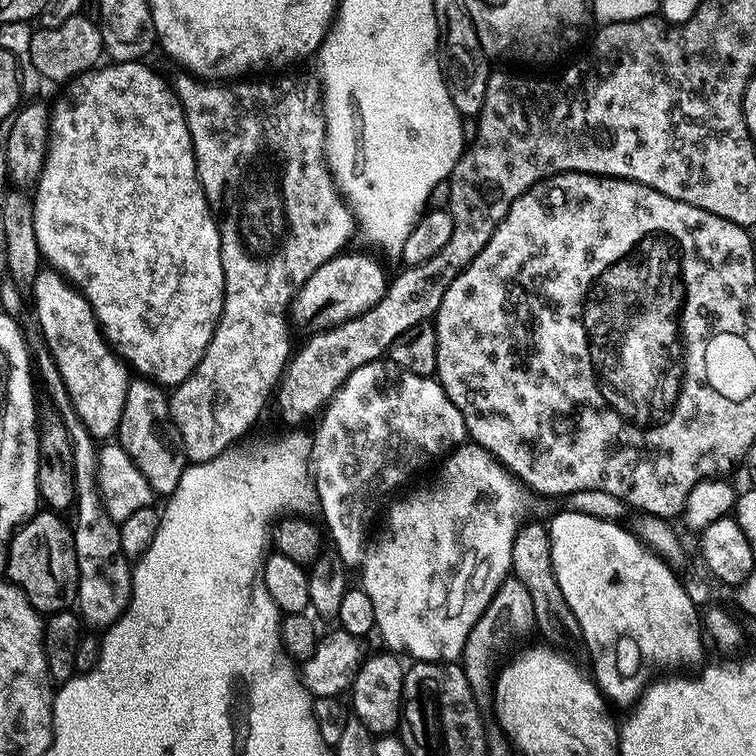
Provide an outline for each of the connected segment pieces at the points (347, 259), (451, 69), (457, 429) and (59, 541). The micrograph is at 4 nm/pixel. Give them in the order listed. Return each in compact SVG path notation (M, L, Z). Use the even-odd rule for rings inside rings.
M345 250L339 256L330 258L330 262L320 266L296 292L290 309L295 321L309 324L312 330L327 330L370 310L370 306L382 299L390 283L389 273L384 273L383 266L374 257L352 251Z
M456 8L452 14L436 14L436 24L440 28L438 41L438 59L444 69L444 81L450 90L450 102L458 110L462 118L479 117L482 102L486 94L486 86L490 75L489 57L484 54L484 47L478 42L478 34L474 30L474 22L464 8Z
M390 358L358 366L358 370L346 378L346 382L328 401L319 420L316 433L310 436L310 480L314 485L314 496L324 502L324 507L320 509L326 510L322 523L332 535L331 547L335 554L345 566L359 565L366 555L364 542L368 538L368 527L380 507L381 510L385 507L384 499L391 492L399 493L399 488L411 476L418 475L427 464L435 465L443 461L465 443L468 431L458 406L450 402L439 380L410 374L410 370L398 367Z
M51 510L37 511L7 541L7 579L24 591L26 598L41 614L63 612L77 603L76 591L80 585L80 575L72 541L72 528L60 520L63 519Z

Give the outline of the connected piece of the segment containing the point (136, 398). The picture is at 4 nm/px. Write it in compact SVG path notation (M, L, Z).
M136 378L126 390L126 406L122 406L122 422L118 433L118 443L124 447L126 454L142 470L142 474L152 487L157 497L167 498L182 482L186 467L184 443L176 423L172 420L169 397L161 385L147 379Z

